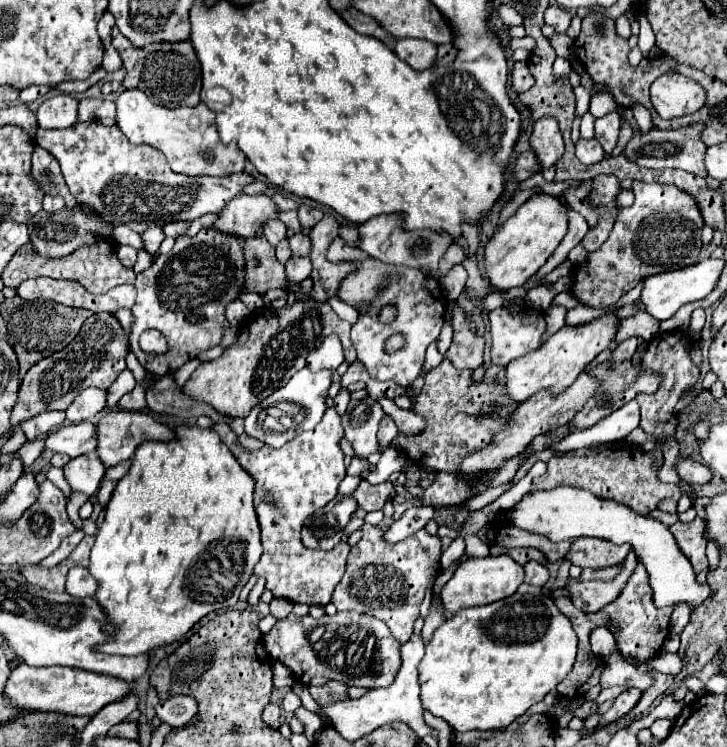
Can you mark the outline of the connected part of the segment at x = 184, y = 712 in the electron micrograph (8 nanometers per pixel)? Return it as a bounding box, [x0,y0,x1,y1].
[156,695,197,727]

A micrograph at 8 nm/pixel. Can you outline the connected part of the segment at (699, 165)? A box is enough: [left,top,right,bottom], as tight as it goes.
[625,125,707,177]

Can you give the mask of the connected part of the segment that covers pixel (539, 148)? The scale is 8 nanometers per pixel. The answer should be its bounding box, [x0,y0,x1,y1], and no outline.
[529,117,565,169]

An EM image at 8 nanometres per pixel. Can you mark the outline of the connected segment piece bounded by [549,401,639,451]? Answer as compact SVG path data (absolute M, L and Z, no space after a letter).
M629 401L621 409L603 417L593 427L573 431L559 445L551 445L549 449L555 451L555 447L557 447L557 451L573 451L573 449L581 449L581 447L593 447L593 445L601 445L601 443L621 441L637 425L639 425L639 405L635 401Z

